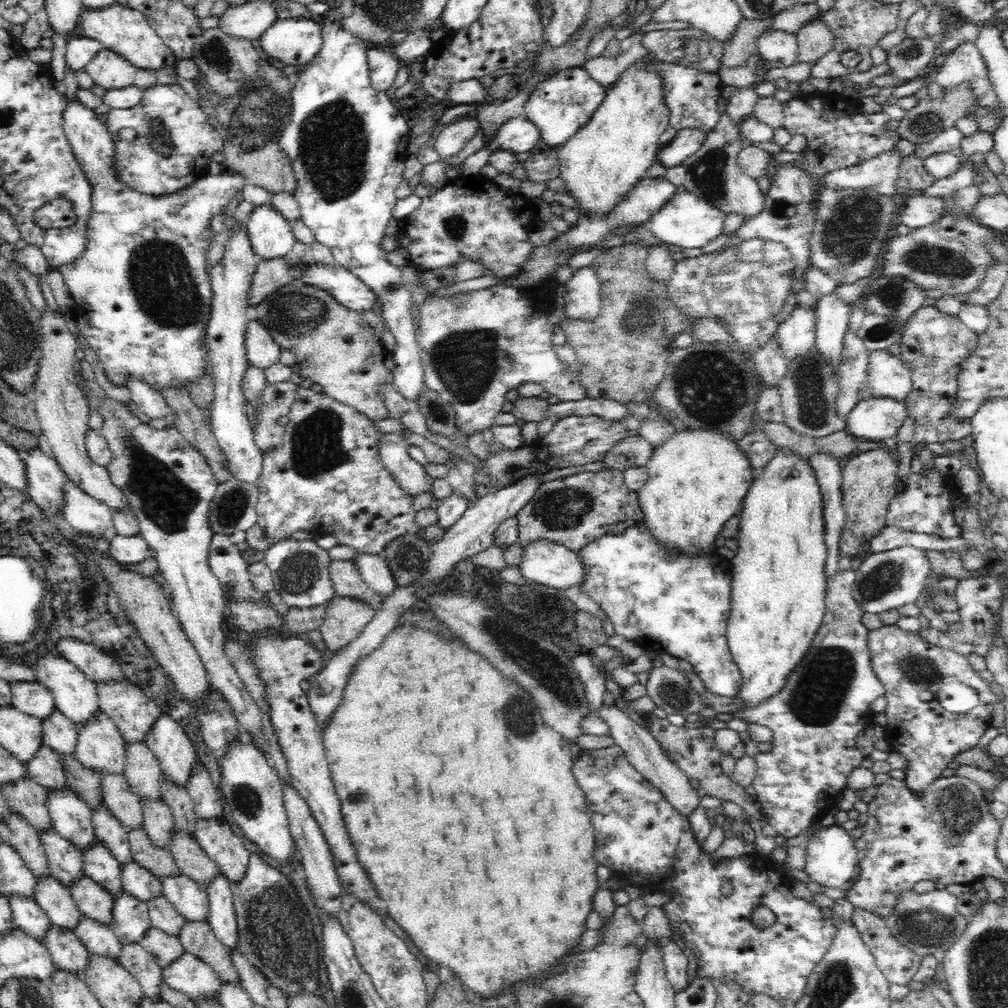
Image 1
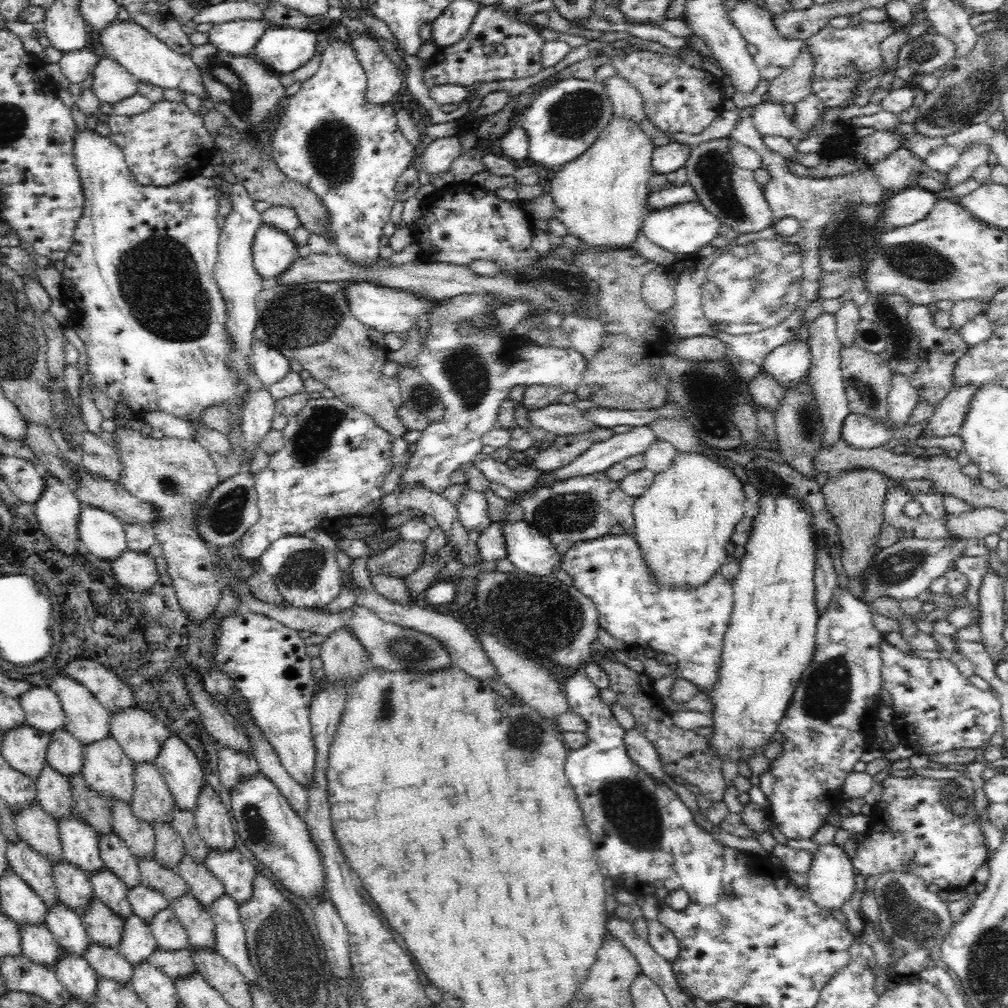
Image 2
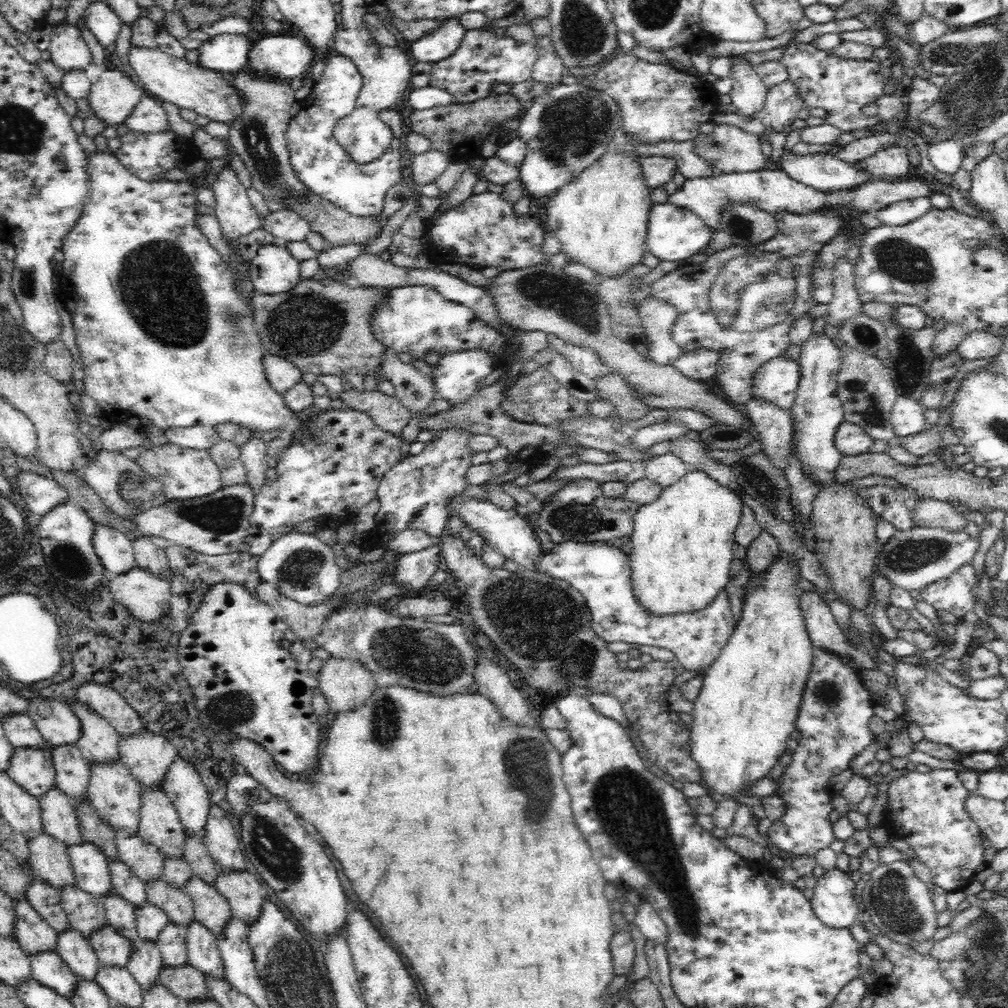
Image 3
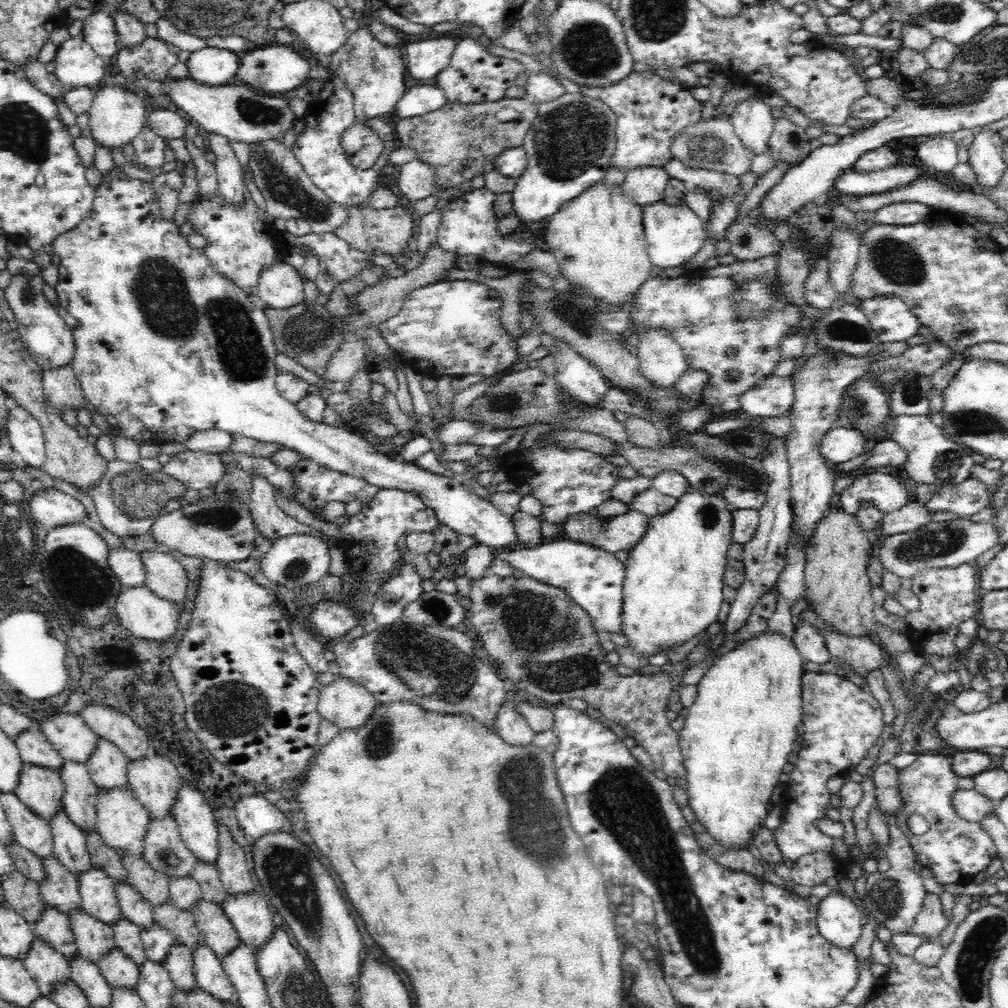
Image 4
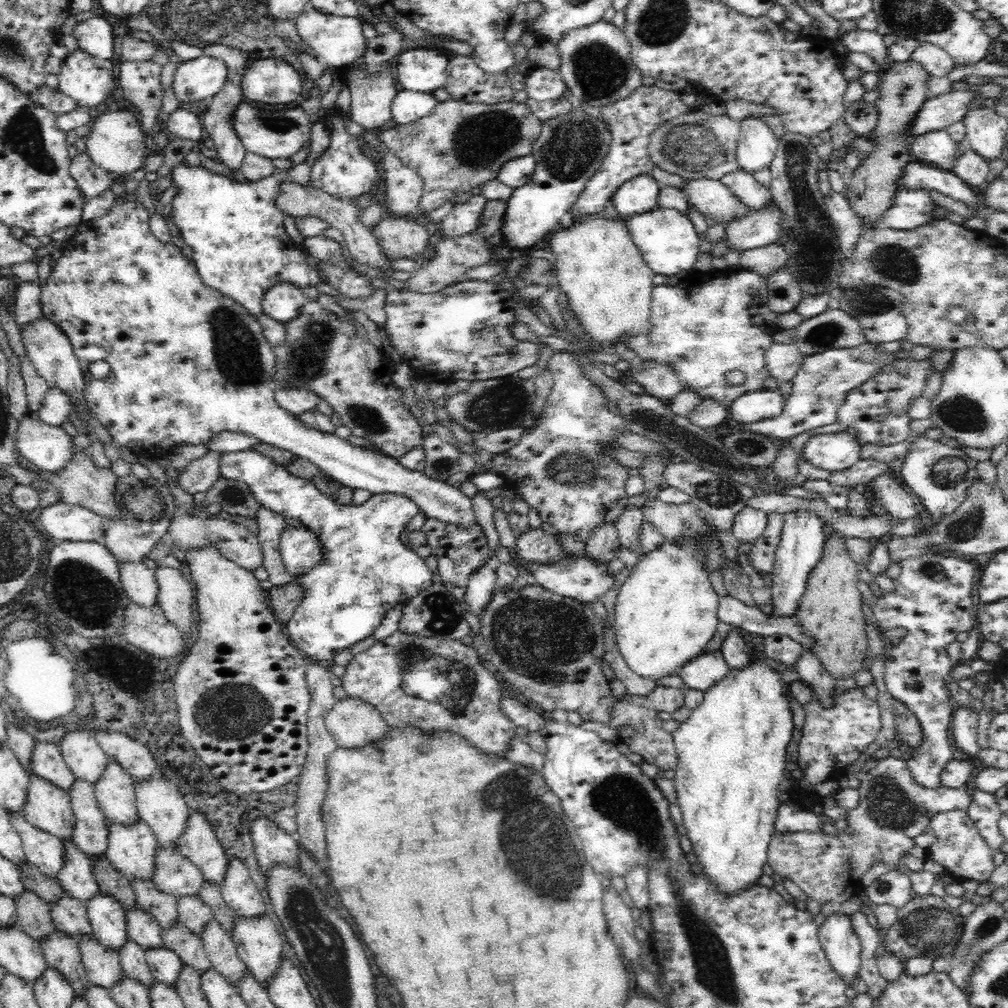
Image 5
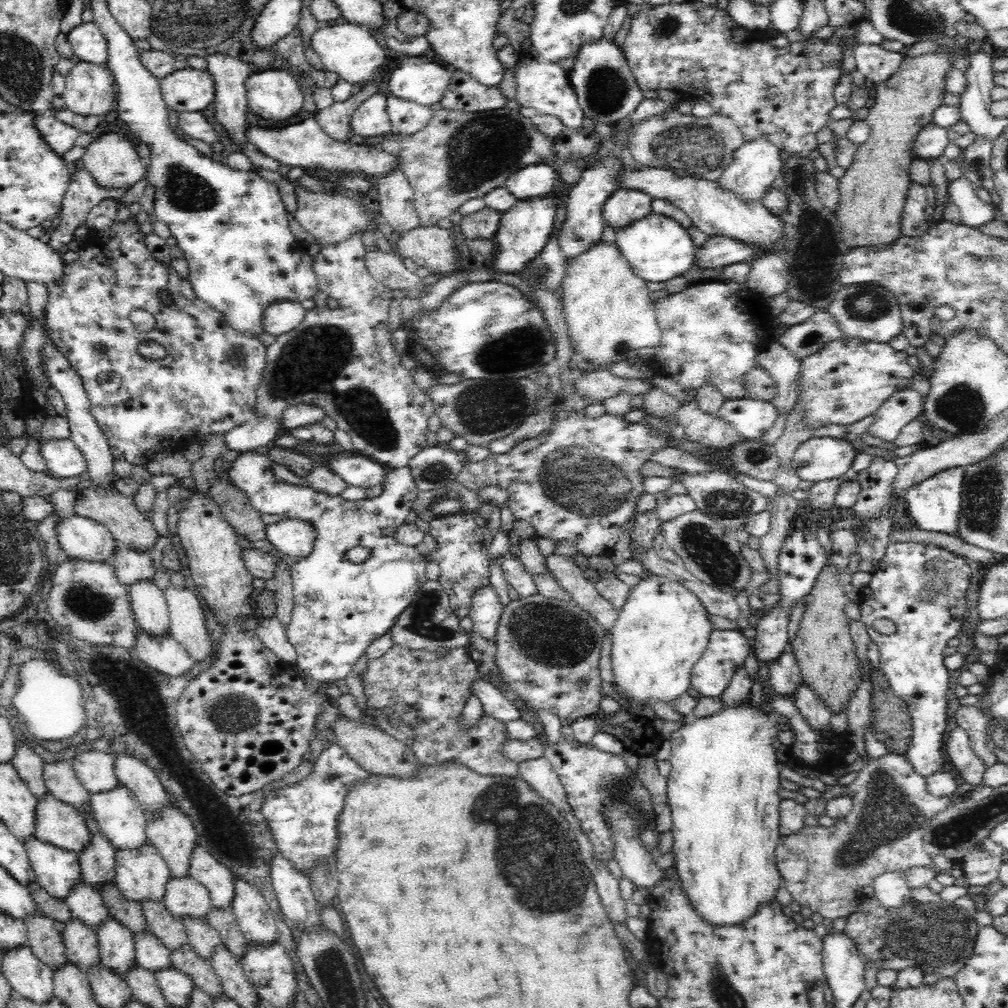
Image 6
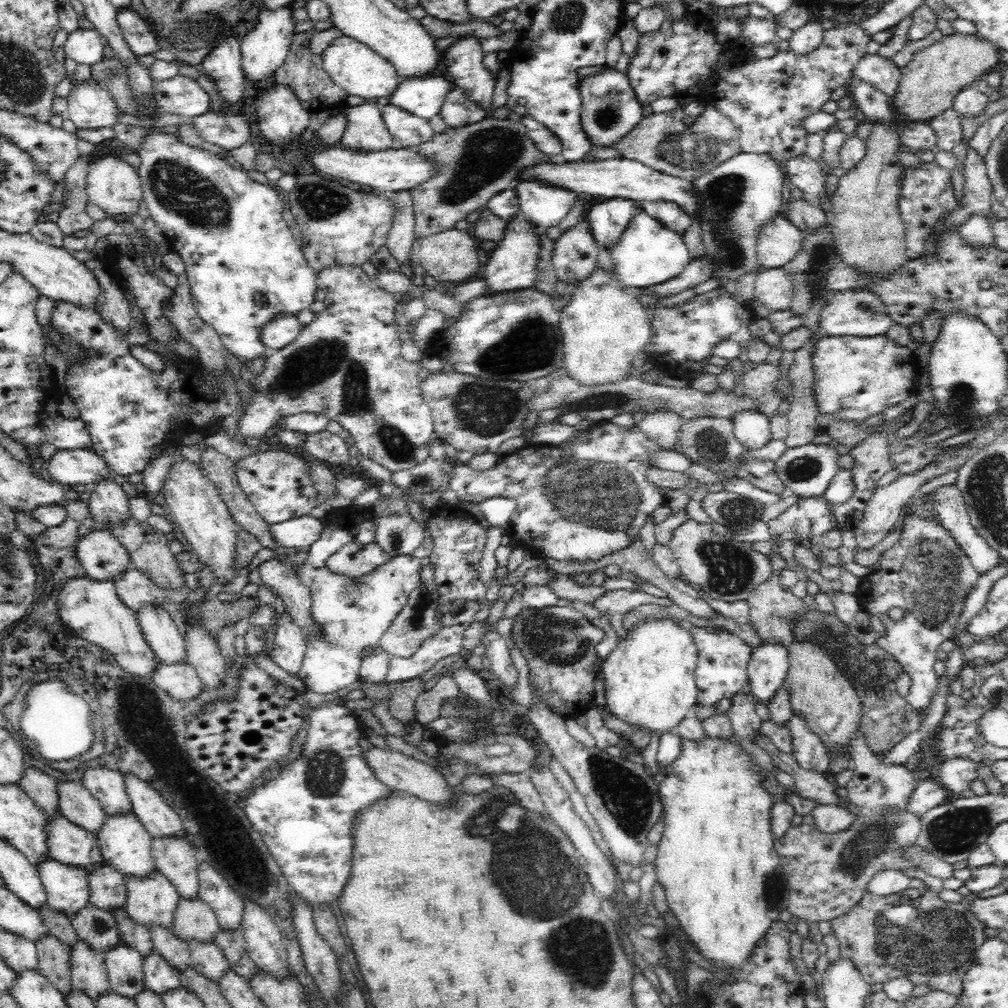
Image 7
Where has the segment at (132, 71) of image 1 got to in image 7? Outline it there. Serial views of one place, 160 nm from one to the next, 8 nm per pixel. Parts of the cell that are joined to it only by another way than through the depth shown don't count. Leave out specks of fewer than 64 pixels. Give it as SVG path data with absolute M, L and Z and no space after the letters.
M114 154L93 159L89 163L86 175L86 188L89 200L102 208L106 212L106 216L122 216L120 225L124 221L129 221L130 216L137 213L138 207L142 203L143 190L140 177L138 176L138 169L130 166L126 160Z

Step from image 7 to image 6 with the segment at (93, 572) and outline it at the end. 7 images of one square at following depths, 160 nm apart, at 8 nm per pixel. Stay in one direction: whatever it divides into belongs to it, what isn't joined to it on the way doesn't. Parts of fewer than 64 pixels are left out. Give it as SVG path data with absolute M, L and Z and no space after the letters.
M78 513L62 519L55 531L62 550L74 560L108 563L118 544L104 524Z

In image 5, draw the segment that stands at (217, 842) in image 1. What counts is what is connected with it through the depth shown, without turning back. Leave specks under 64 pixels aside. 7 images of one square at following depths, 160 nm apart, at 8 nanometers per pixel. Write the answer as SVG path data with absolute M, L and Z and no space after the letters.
M268 915L255 919L236 917L230 936L253 979L268 990L268 984L272 984L280 972L284 945L272 920Z

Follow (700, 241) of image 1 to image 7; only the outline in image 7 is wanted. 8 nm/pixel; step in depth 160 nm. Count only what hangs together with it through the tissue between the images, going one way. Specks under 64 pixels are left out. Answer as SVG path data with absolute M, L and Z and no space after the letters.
M638 210L636 216L628 223L628 228L622 234L620 241L613 246L611 260L616 278L624 287L643 289L656 284L662 284L678 276L687 264L693 261L690 251L684 243L684 238L674 230L667 228L647 212Z

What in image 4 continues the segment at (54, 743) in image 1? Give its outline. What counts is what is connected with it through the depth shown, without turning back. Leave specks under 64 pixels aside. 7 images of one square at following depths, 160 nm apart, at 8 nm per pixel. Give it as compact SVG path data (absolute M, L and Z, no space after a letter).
M65 760L59 773L64 785L62 810L66 811L70 821L87 835L96 829L96 803L99 788L92 780L85 764Z

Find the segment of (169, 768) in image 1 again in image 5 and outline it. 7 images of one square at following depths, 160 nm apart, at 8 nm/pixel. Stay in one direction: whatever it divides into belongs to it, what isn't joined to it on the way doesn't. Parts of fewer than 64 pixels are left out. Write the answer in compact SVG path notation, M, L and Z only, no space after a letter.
M198 810L190 811L187 827L179 836L177 847L184 858L200 869L206 881L221 886L229 861L226 851L213 826L206 821L206 815Z

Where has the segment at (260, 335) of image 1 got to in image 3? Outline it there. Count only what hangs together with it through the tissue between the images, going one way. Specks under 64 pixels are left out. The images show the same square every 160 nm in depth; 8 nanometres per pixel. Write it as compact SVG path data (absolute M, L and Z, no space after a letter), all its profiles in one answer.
M266 352L263 356L263 369L271 387L275 388L276 392L280 394L284 394L297 382L302 381L303 372L281 356Z

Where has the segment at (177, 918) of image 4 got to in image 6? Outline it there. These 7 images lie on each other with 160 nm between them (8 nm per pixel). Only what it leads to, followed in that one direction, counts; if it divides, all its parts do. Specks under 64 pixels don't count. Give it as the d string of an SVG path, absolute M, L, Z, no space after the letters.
M188 943L180 950L172 951L170 961L172 967L188 974L195 986L212 997L212 1000L215 1001L218 997L224 996L222 982L214 968L209 962L198 957Z

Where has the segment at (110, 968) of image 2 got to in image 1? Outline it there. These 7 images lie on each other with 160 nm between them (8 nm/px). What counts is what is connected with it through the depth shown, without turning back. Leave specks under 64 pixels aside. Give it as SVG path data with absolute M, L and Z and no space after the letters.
M82 915L73 932L75 936L87 947L90 954L106 956L113 960L120 960L121 943L116 934L104 924L94 923Z

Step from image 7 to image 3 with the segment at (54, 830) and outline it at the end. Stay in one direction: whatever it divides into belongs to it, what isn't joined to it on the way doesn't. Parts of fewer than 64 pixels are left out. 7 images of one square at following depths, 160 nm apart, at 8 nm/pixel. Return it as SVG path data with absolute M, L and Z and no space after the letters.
M13 747L6 771L17 785L38 800L56 786L52 753L48 749Z

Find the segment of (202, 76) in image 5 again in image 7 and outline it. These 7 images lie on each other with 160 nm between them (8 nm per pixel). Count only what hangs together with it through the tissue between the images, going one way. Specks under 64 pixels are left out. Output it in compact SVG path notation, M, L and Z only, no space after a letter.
M178 74L169 79L154 83L155 101L164 113L192 118L211 109L209 95L195 82L193 76Z

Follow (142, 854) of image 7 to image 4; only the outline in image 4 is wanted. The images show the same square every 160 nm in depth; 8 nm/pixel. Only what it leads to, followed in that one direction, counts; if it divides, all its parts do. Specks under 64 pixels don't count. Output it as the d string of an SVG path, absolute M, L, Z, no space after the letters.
M97 737L95 751L85 765L99 790L112 790L128 787L128 763L120 748Z

